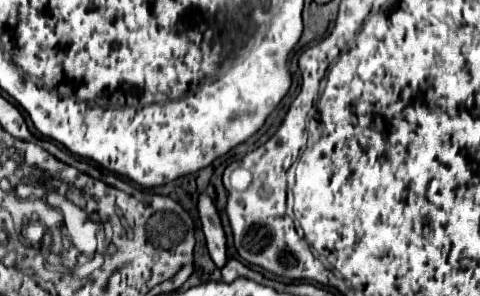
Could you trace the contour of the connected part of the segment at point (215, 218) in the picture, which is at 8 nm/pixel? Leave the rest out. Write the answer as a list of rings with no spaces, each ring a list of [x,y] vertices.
[[[206,194],[200,196],[198,214],[200,214],[202,230],[204,230],[204,236],[206,236],[208,252],[212,256],[214,264],[218,268],[224,268],[224,264],[228,262],[228,258],[226,258],[226,234],[224,234],[224,228],[222,228],[220,214],[218,214],[214,202],[210,200],[210,196],[206,196]]]

